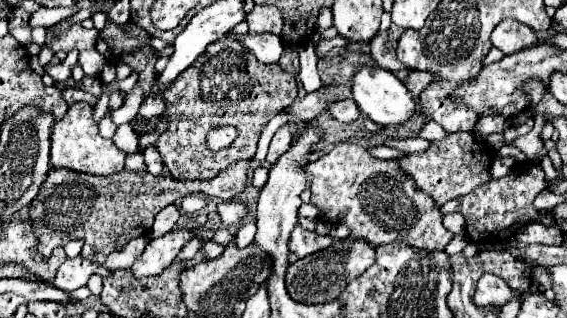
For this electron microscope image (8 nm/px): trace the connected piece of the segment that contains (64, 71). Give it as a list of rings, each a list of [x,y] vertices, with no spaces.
[[[71,50],[71,53],[67,54],[67,59],[61,61],[59,65],[45,65],[45,73],[51,75],[55,79],[55,83],[61,83],[61,81],[69,81],[71,79],[71,71],[75,67],[75,63],[78,62],[77,50]]]

